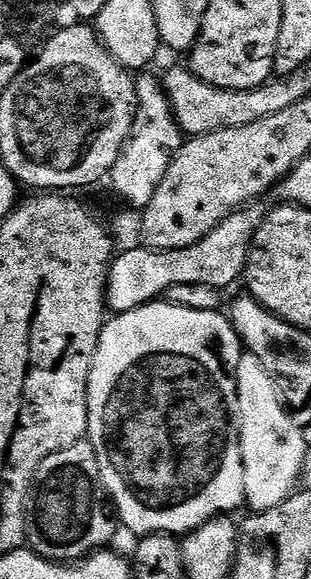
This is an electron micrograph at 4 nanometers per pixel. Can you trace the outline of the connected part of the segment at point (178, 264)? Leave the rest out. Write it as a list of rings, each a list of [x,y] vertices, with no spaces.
[[[253,203],[238,212],[230,214],[210,235],[206,235],[198,243],[181,249],[128,249],[125,253],[117,252],[112,262],[112,270],[108,272],[108,296],[106,305],[113,314],[134,311],[138,307],[150,304],[151,301],[159,301],[170,291],[170,287],[182,287],[182,283],[202,283],[206,287],[227,290],[227,285],[239,282],[244,275],[244,268],[248,262],[248,252],[252,246],[254,235],[258,227],[264,222],[265,210],[260,210],[259,204]]]

